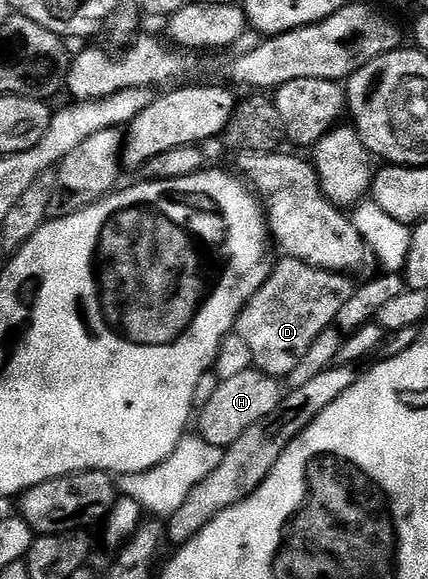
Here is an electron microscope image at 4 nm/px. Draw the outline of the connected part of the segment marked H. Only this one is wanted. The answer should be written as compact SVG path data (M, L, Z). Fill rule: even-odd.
M253 366L244 374L236 374L236 378L221 381L208 406L197 413L197 435L202 436L204 442L212 442L212 446L220 446L223 450L230 448L232 442L236 442L236 438L244 434L244 430L256 426L282 405L284 388L278 384L281 383L275 377L269 376L267 372L260 372Z

